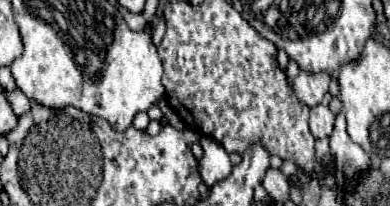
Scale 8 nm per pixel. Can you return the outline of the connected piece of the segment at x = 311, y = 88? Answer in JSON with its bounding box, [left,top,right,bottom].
[292,71,330,107]

